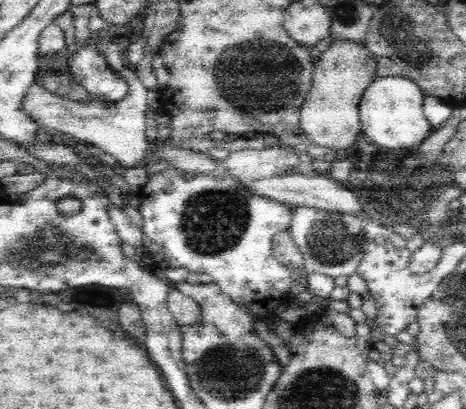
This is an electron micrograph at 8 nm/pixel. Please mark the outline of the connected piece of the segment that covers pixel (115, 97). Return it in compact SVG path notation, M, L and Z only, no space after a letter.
M82 46L72 57L69 74L89 93L105 101L120 102L128 94L128 85L115 73L94 46Z

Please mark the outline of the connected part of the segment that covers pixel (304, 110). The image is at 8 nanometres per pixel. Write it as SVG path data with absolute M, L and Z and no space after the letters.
M333 38L332 44L314 60L312 88L300 109L300 127L316 145L343 149L355 141L360 132L359 102L377 77L376 55L361 42Z

